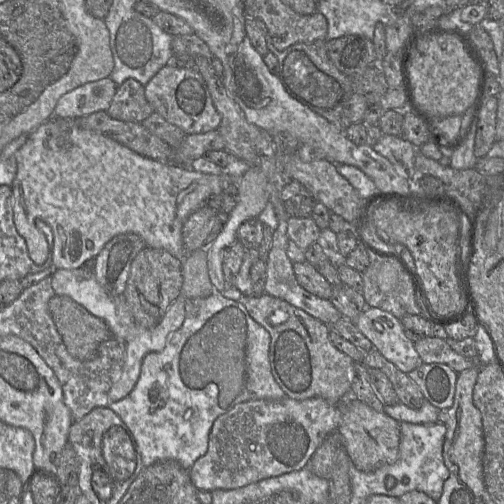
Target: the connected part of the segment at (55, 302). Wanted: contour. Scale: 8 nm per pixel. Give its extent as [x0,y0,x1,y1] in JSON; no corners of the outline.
[48,294,117,361]

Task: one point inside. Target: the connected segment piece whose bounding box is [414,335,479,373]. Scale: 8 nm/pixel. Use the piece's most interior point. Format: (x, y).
(431, 349)

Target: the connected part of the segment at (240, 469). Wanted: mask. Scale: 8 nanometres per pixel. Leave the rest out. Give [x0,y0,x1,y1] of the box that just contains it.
[189,397,341,490]

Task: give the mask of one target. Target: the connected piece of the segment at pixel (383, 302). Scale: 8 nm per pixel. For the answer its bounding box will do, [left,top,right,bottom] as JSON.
[361,253,421,319]

